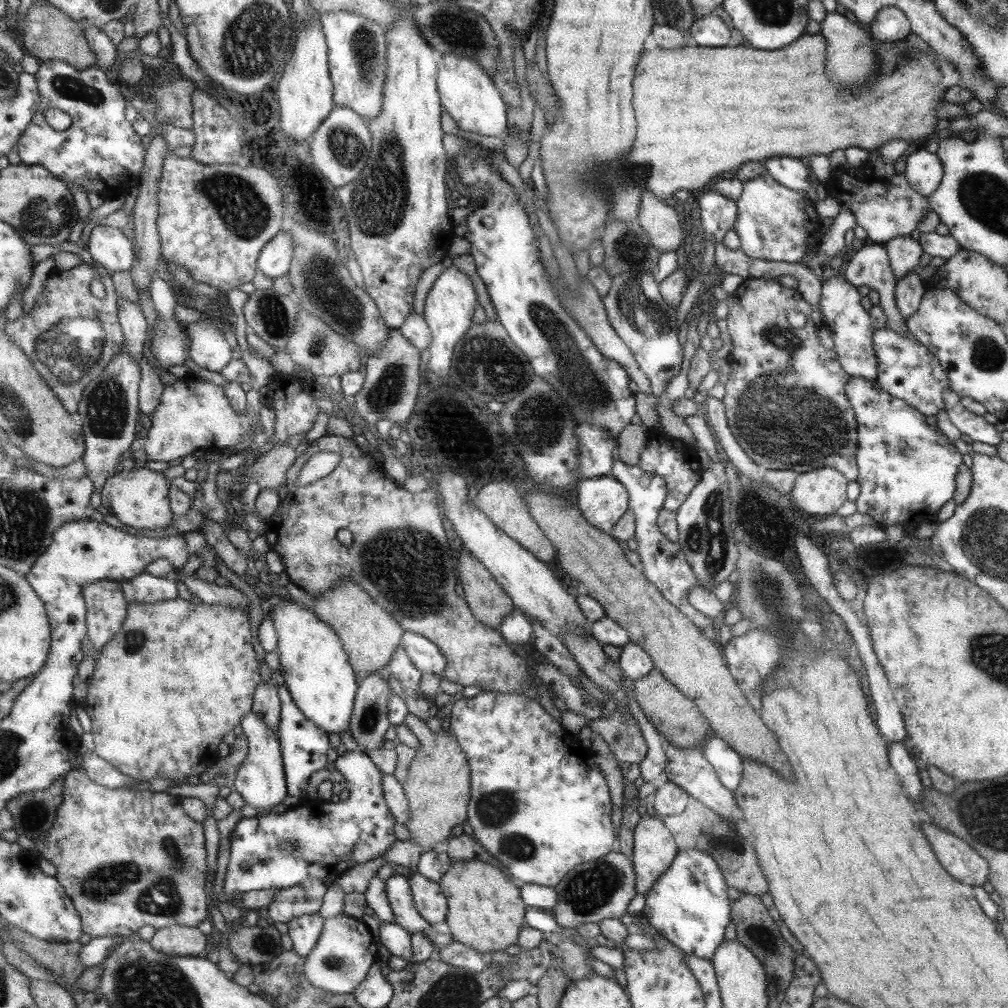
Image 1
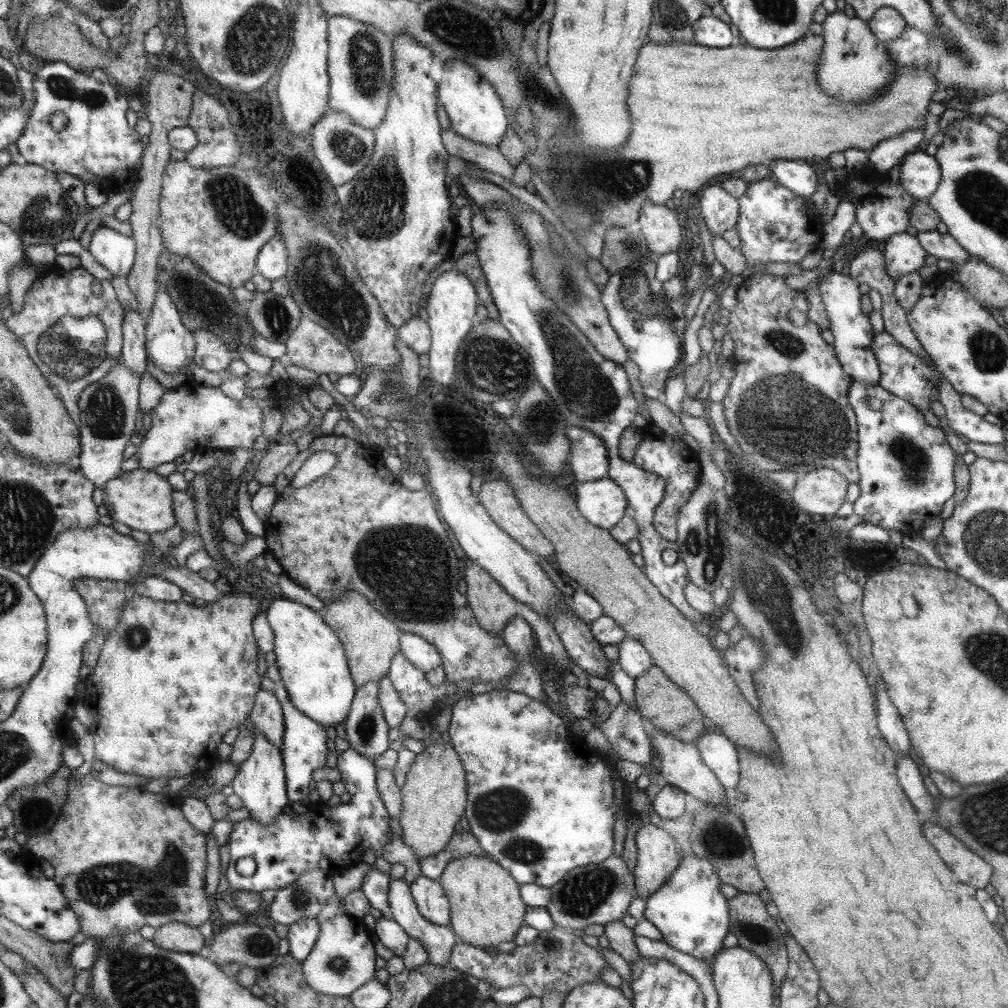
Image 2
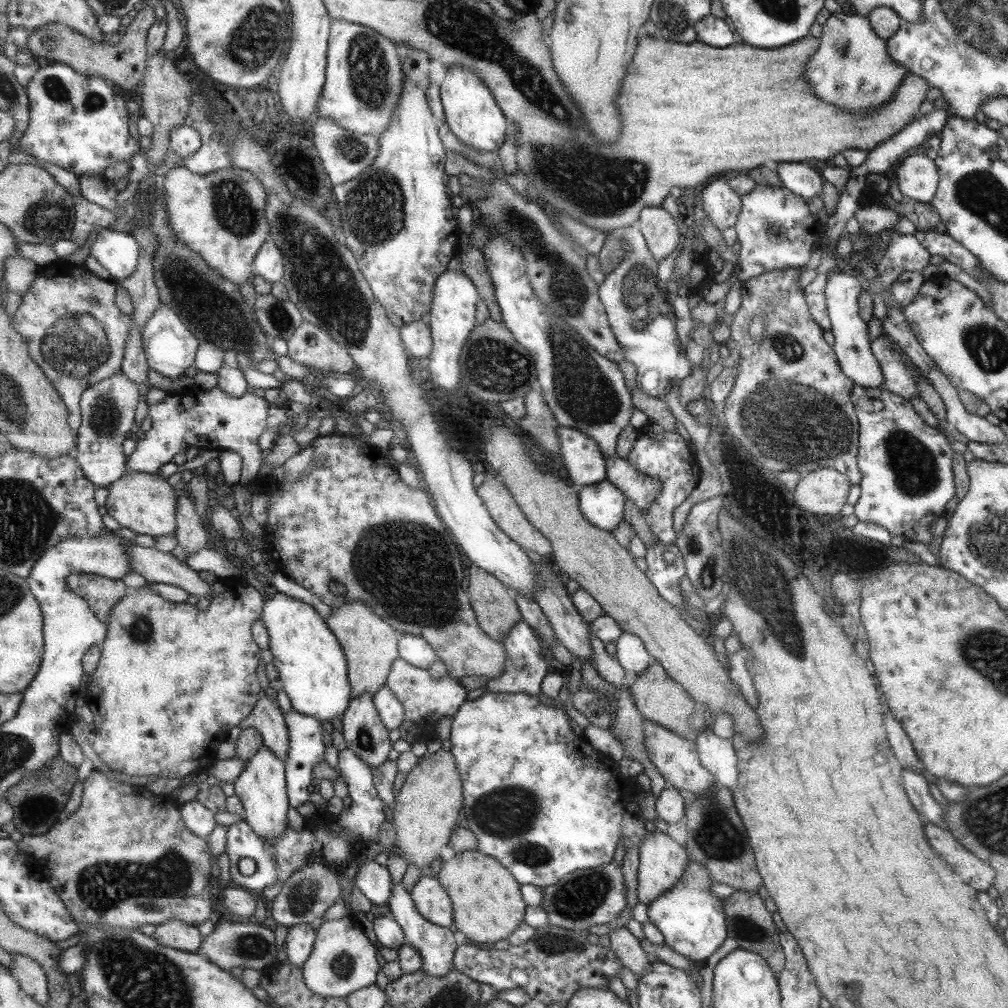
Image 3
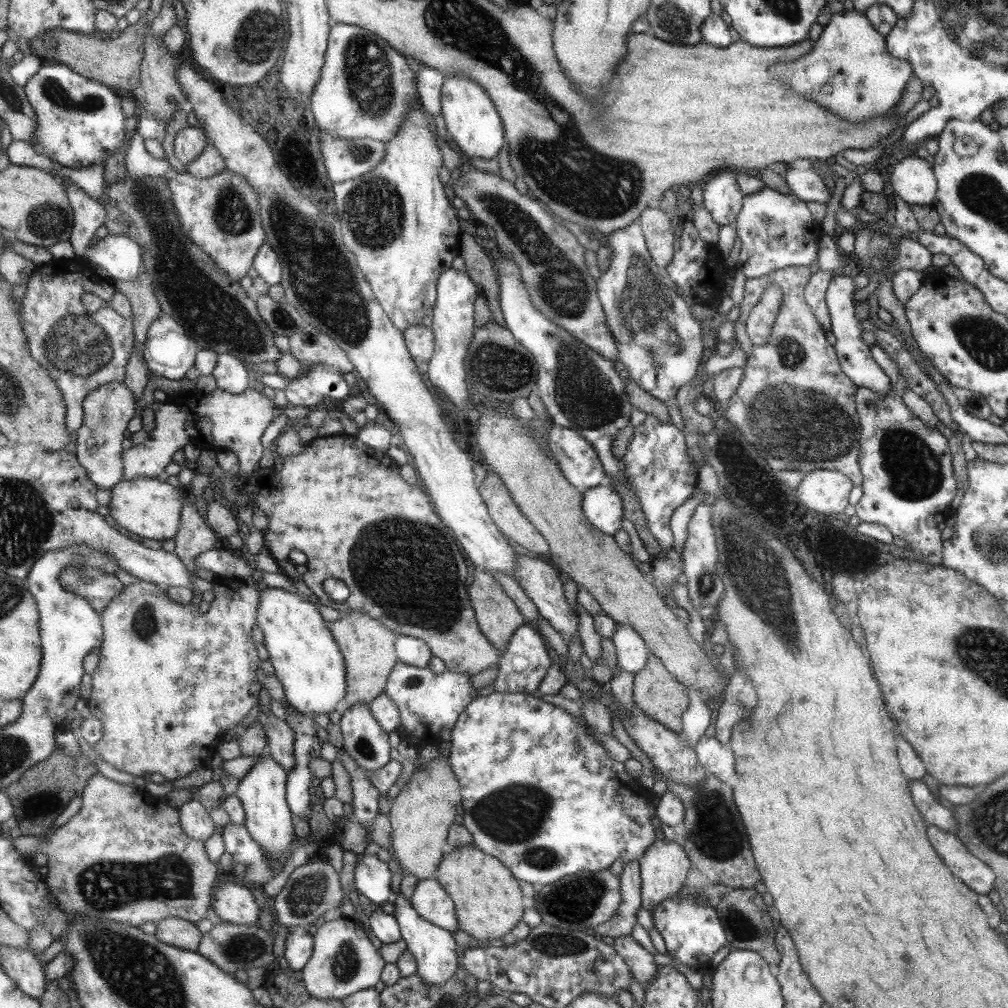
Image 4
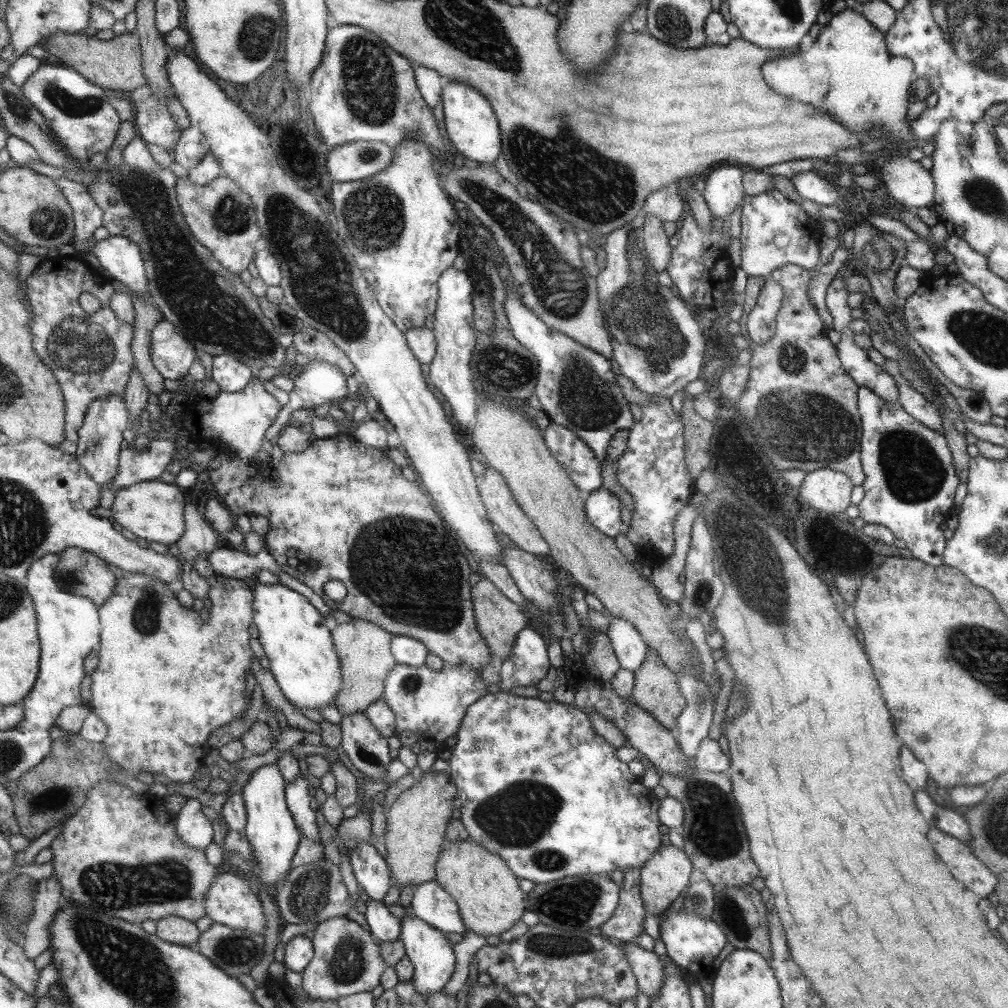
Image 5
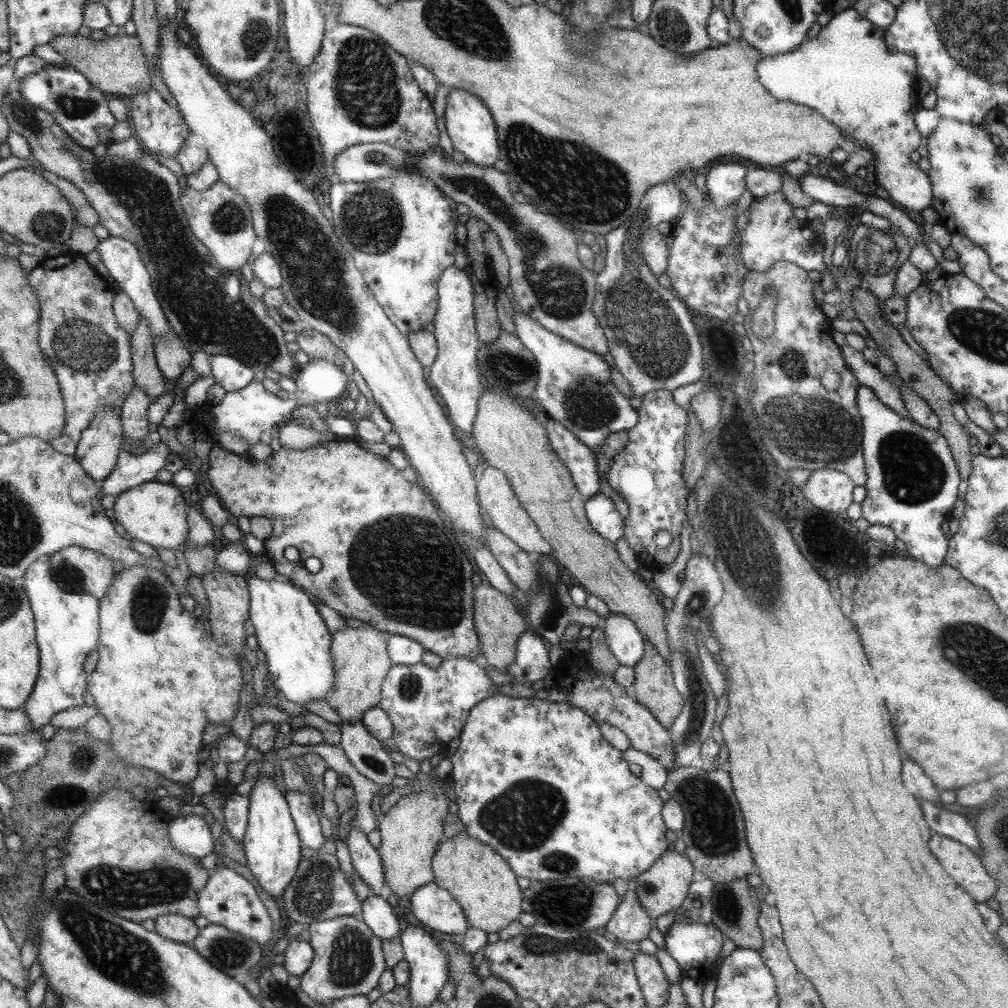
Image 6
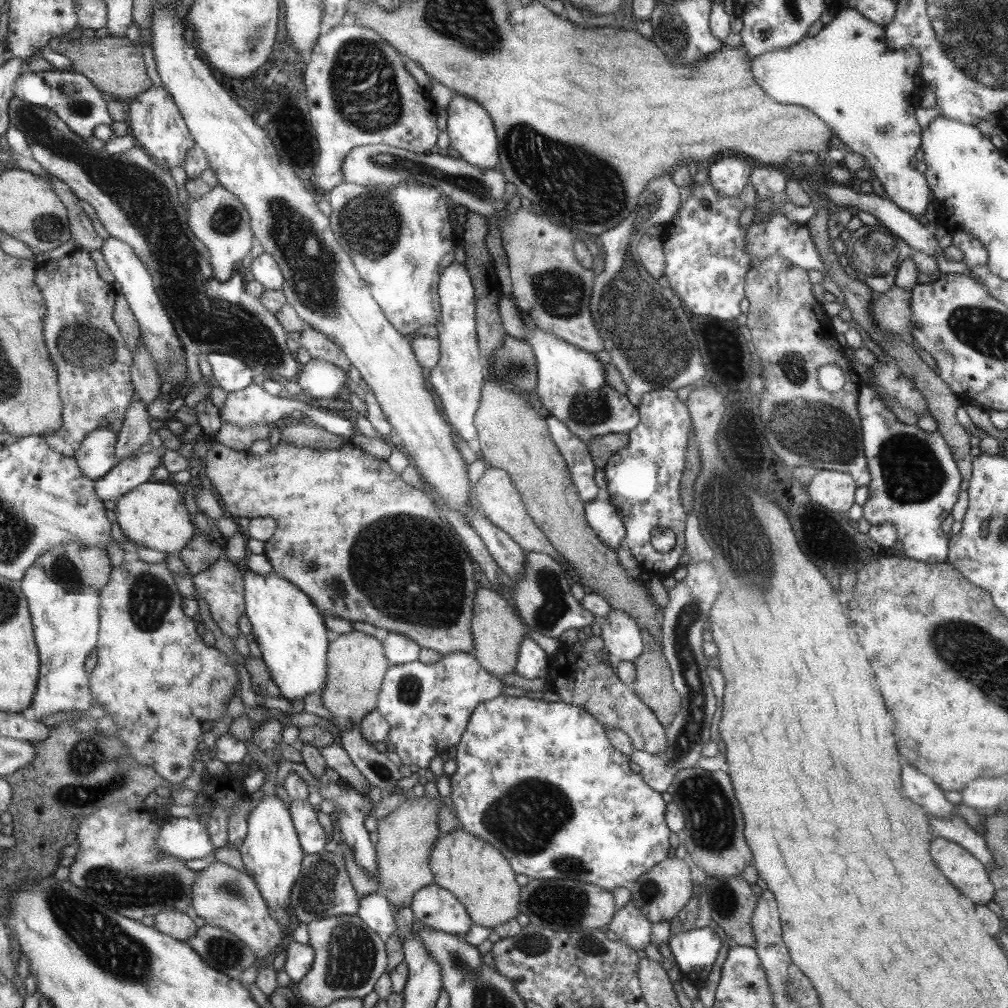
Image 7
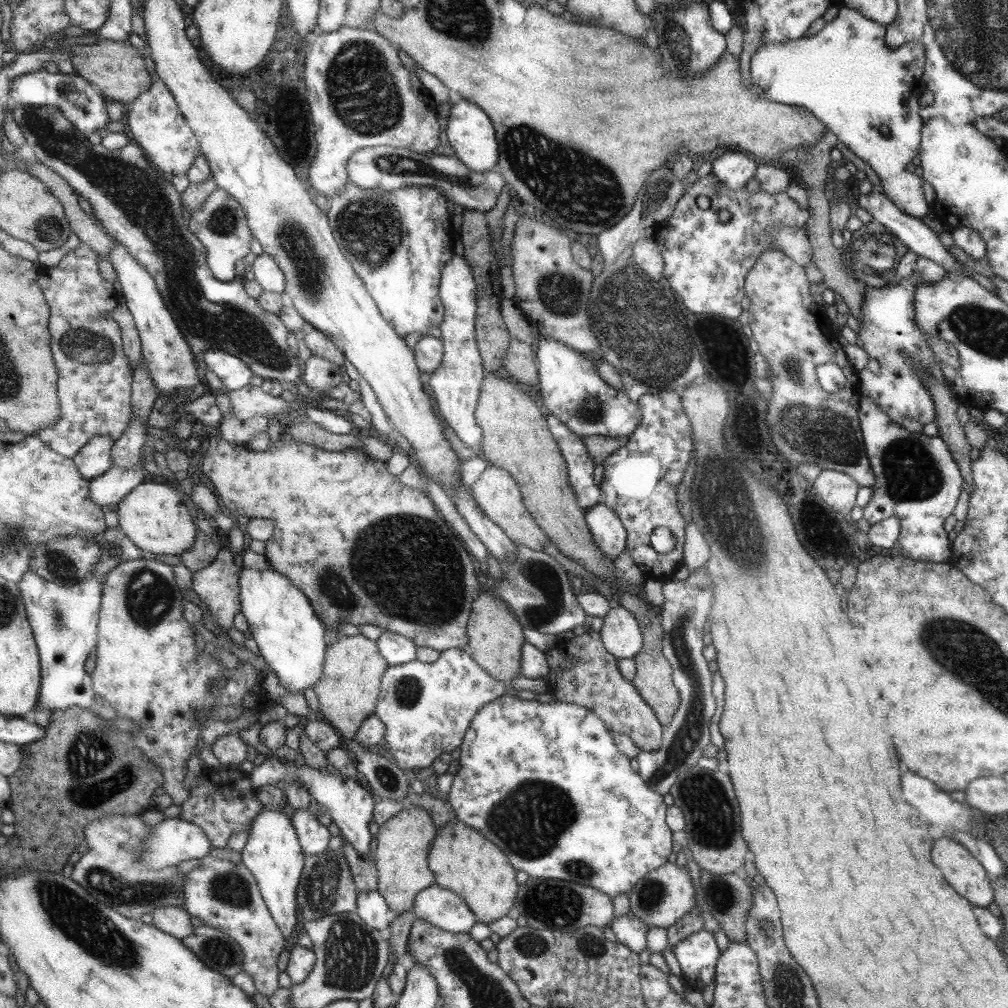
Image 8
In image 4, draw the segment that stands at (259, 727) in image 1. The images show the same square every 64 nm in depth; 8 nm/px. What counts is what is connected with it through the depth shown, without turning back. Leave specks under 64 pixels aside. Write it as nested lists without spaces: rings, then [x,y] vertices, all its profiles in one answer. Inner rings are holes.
[[[268,753],[255,758],[251,770],[239,779],[234,795],[241,801],[244,810],[244,826],[251,838],[265,850],[267,858],[275,864],[279,862],[279,856],[293,840],[293,828],[291,828],[291,814],[285,804],[285,770]]]

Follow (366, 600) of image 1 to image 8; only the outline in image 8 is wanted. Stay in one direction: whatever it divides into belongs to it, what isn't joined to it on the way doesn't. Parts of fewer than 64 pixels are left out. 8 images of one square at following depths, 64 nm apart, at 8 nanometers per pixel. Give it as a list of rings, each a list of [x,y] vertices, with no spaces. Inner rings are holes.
[[[361,634],[339,637],[333,645],[327,646],[322,676],[312,690],[318,700],[320,716],[345,741],[354,738],[357,728],[374,712],[378,702],[382,673],[388,667],[378,649],[375,641]]]

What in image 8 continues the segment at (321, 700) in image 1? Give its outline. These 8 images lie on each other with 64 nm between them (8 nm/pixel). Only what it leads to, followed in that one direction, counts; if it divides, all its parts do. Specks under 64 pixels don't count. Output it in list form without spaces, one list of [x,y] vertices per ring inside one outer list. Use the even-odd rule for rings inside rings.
[[[267,566],[263,570],[241,567],[239,571],[239,603],[240,614],[246,619],[251,639],[259,649],[259,655],[277,676],[279,683],[287,691],[301,691],[313,688],[322,676],[322,667],[325,663],[327,645],[323,641],[325,628],[315,616],[309,600],[282,573]]]

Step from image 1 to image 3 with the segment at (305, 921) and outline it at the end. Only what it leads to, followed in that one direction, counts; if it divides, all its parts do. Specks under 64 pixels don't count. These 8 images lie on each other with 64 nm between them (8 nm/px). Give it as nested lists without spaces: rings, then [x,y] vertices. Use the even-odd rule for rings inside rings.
[[[301,922],[295,926],[288,927],[284,939],[286,960],[293,966],[300,966],[307,960],[307,956],[314,946],[315,930],[309,923]]]

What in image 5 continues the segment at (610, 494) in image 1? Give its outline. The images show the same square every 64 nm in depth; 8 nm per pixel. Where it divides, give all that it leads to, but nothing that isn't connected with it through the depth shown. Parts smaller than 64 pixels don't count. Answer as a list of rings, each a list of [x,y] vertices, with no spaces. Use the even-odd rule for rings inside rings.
[[[603,488],[584,495],[584,499],[586,516],[599,532],[611,538],[623,532],[617,497]]]

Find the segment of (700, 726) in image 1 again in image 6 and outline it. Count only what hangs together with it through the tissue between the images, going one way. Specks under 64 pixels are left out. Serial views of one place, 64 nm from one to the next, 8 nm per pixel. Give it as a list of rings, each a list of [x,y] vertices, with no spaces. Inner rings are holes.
[[[644,640],[644,644],[644,656],[632,668],[634,681],[630,692],[639,704],[650,709],[663,728],[670,730],[685,701],[674,686],[670,666],[661,660],[649,640]]]

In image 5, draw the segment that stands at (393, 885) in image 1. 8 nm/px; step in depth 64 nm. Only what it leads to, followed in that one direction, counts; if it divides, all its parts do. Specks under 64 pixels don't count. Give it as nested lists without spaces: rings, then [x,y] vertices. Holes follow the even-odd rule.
[[[405,908],[407,914],[399,920],[400,933],[399,940],[404,946],[404,956],[407,956],[413,964],[413,974],[411,982],[413,988],[421,994],[421,996],[431,996],[436,991],[442,990],[445,982],[449,980],[455,968],[455,958],[453,957],[453,948],[449,946],[449,940],[446,938],[445,932],[425,924],[423,920],[419,920],[417,916],[413,916],[410,908]]]

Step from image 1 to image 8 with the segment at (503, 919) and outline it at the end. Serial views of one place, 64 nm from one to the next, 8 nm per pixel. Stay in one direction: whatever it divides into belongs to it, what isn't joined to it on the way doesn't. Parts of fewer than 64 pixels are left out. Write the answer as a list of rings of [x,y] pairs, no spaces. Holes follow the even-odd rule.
[[[451,821],[438,828],[427,855],[434,883],[458,893],[475,915],[475,922],[489,922],[509,914],[517,896],[516,870],[498,846],[463,821]]]

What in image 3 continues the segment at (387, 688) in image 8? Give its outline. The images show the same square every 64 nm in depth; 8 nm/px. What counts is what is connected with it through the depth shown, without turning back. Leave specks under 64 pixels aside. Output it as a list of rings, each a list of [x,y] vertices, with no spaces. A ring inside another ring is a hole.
[[[400,657],[394,661],[390,669],[390,675],[386,677],[386,685],[395,698],[403,706],[403,720],[410,722],[418,728],[419,734],[413,742],[427,743],[433,736],[435,725],[441,718],[453,718],[457,713],[457,708],[463,704],[465,699],[465,688],[461,686],[459,680],[443,676],[442,680],[432,680],[426,669],[414,667],[407,664]]]

